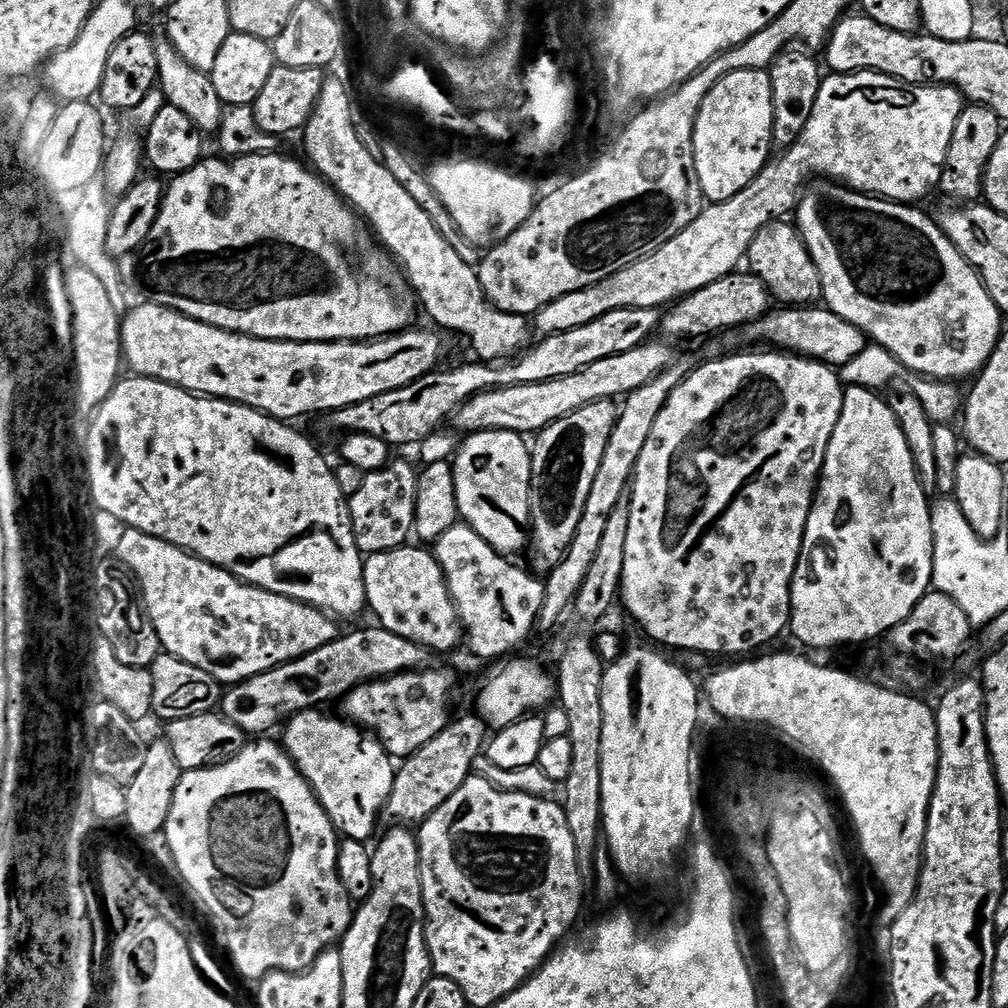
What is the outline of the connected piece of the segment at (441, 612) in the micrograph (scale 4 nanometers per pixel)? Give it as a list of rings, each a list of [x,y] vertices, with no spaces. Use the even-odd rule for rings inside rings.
[[[405,546],[371,553],[364,562],[367,607],[377,616],[379,627],[398,634],[433,654],[452,652],[465,639],[460,611],[452,600],[444,571],[427,547]]]

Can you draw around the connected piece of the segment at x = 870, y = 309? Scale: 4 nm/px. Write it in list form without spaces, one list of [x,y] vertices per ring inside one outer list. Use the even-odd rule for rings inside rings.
[[[824,178],[813,183],[801,196],[794,213],[794,223],[800,229],[800,236],[805,246],[808,247],[808,253],[814,266],[818,266],[818,274],[822,278],[822,290],[824,291],[823,303],[830,311],[838,314],[838,318],[846,318],[846,322],[858,326],[858,330],[862,330],[871,343],[879,344],[890,354],[894,354],[896,361],[907,371],[909,368],[910,371],[916,372],[912,374],[917,377],[945,382],[961,382],[960,380],[966,379],[967,376],[975,377],[990,358],[990,354],[996,349],[996,343],[999,342],[1002,331],[1002,325],[1000,325],[1002,313],[998,305],[990,298],[986,286],[980,280],[980,275],[966,262],[966,258],[962,258],[954,242],[950,242],[950,238],[944,235],[944,231],[931,215],[927,216],[918,209],[919,207],[910,204],[897,204],[895,200],[882,200],[879,196],[869,196],[867,192],[855,192],[854,189],[839,182]]]

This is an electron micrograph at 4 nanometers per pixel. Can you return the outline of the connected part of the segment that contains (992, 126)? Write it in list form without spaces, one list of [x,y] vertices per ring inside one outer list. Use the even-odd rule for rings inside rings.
[[[969,103],[958,114],[958,123],[954,126],[954,135],[950,137],[950,150],[946,150],[946,162],[942,170],[938,188],[952,199],[952,202],[976,202],[984,194],[984,175],[994,146],[1002,131],[1002,122],[990,106]]]

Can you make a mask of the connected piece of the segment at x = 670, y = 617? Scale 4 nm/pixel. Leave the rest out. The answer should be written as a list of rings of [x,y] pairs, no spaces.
[[[748,350],[748,351],[752,351],[752,352],[748,352],[748,353],[746,353],[746,354],[745,354],[745,356],[724,356],[724,357],[722,357],[722,358],[721,358],[721,360],[712,360],[712,361],[710,361],[710,362],[709,362],[709,364],[704,364],[704,365],[702,365],[702,366],[701,366],[701,368],[700,368],[700,365],[699,365],[699,366],[696,366],[696,367],[693,367],[693,369],[692,369],[692,373],[691,373],[691,374],[690,374],[690,375],[688,375],[688,376],[687,376],[687,377],[686,377],[686,379],[684,379],[684,381],[682,381],[682,382],[681,382],[681,383],[680,383],[680,385],[679,385],[679,386],[678,386],[678,390],[674,390],[674,394],[670,394],[670,398],[669,398],[669,399],[668,399],[668,401],[667,401],[667,402],[666,402],[666,406],[665,406],[665,407],[664,407],[664,408],[663,408],[663,409],[662,409],[662,410],[661,410],[661,412],[660,412],[660,413],[659,413],[659,414],[658,414],[658,418],[657,418],[657,419],[656,419],[656,421],[655,421],[655,422],[654,422],[654,430],[650,430],[650,438],[646,438],[646,446],[642,446],[642,454],[641,454],[641,455],[640,455],[640,457],[639,457],[639,458],[638,458],[638,462],[637,462],[637,463],[636,463],[636,475],[635,475],[635,476],[633,476],[633,478],[632,478],[632,483],[631,483],[631,485],[630,485],[630,495],[631,495],[631,497],[632,497],[632,501],[631,501],[631,502],[630,502],[630,514],[629,514],[629,515],[628,515],[628,517],[629,517],[629,518],[630,518],[630,526],[629,526],[629,527],[627,527],[627,529],[626,529],[626,564],[625,564],[625,565],[624,565],[624,566],[622,566],[622,582],[621,582],[621,583],[620,583],[620,594],[619,594],[619,599],[620,599],[620,600],[621,600],[621,601],[622,601],[622,608],[623,608],[623,604],[624,604],[624,608],[625,608],[625,610],[626,610],[626,611],[628,611],[628,612],[629,612],[629,614],[630,614],[630,615],[632,615],[632,616],[633,616],[633,618],[634,618],[634,619],[636,619],[636,620],[637,620],[637,622],[638,622],[638,623],[640,623],[640,628],[641,628],[641,630],[642,630],[642,631],[644,631],[644,632],[645,632],[645,634],[646,634],[646,635],[648,635],[648,636],[649,636],[649,638],[650,638],[650,639],[652,639],[652,640],[657,640],[657,642],[656,642],[656,641],[652,641],[652,642],[655,642],[655,643],[656,643],[656,644],[657,644],[657,645],[660,645],[660,644],[665,644],[665,646],[664,646],[664,645],[660,645],[660,646],[663,646],[663,647],[664,647],[664,648],[665,648],[665,649],[668,649],[668,648],[680,648],[680,649],[679,649],[679,651],[680,651],[680,652],[681,652],[681,653],[685,653],[685,652],[706,652],[706,653],[708,653],[708,654],[709,654],[709,655],[710,655],[710,656],[711,656],[711,657],[714,657],[714,658],[716,658],[716,656],[732,656],[732,657],[728,657],[728,658],[740,658],[740,657],[743,657],[743,656],[744,656],[744,655],[745,655],[745,654],[752,654],[752,653],[755,653],[755,652],[756,652],[756,651],[757,651],[757,650],[760,650],[760,649],[756,649],[756,650],[755,650],[755,648],[760,648],[760,647],[762,647],[762,646],[763,646],[763,644],[768,644],[768,643],[770,643],[770,642],[771,642],[771,640],[776,640],[776,639],[778,639],[778,638],[779,638],[779,636],[780,636],[780,635],[782,635],[782,634],[783,634],[783,632],[786,632],[786,629],[787,629],[787,628],[788,628],[788,627],[789,627],[789,624],[790,624],[790,621],[791,621],[791,619],[792,619],[792,579],[793,579],[793,578],[794,578],[794,570],[795,570],[795,569],[796,569],[796,567],[797,567],[797,566],[798,566],[798,558],[799,558],[799,557],[800,557],[800,551],[801,551],[801,550],[802,550],[802,542],[803,542],[803,541],[804,541],[804,531],[805,531],[805,530],[806,530],[806,522],[807,522],[807,521],[808,521],[808,515],[809,515],[809,514],[810,514],[810,510],[811,510],[811,509],[812,509],[812,502],[813,502],[813,499],[814,499],[814,497],[815,497],[815,495],[816,495],[816,489],[817,489],[817,487],[818,487],[818,481],[819,481],[819,479],[820,479],[820,477],[821,477],[821,475],[822,475],[822,473],[823,473],[823,470],[824,470],[824,459],[825,459],[825,458],[826,458],[826,446],[827,446],[827,445],[828,445],[828,443],[829,443],[829,442],[830,442],[830,434],[834,434],[834,426],[838,426],[838,418],[839,418],[839,417],[840,417],[840,415],[841,415],[841,414],[842,414],[842,402],[843,402],[843,401],[844,401],[844,390],[845,390],[845,385],[844,385],[844,384],[843,384],[843,383],[842,383],[842,381],[841,381],[841,379],[840,379],[840,377],[839,377],[839,375],[837,375],[837,373],[836,373],[836,372],[835,372],[835,371],[833,371],[833,369],[832,369],[832,368],[831,368],[831,367],[829,367],[829,365],[827,365],[827,364],[821,364],[821,363],[820,363],[820,361],[819,361],[819,360],[809,360],[809,359],[807,359],[807,358],[805,358],[805,357],[802,357],[802,356],[797,356],[797,355],[795,355],[795,354],[785,354],[785,353],[784,353],[784,352],[783,352],[783,351],[780,351],[780,350]]]

